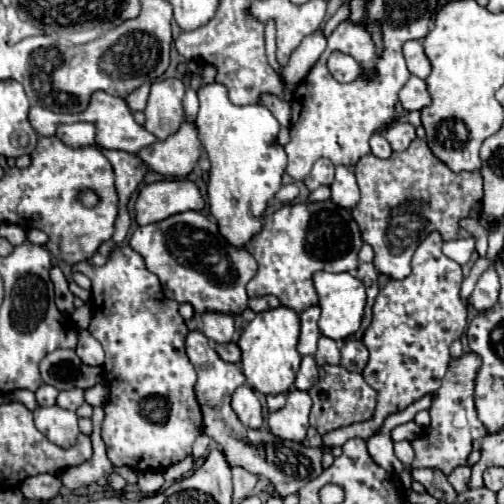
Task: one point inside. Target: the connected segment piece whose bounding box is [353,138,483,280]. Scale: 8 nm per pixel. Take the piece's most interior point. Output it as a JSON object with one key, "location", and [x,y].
{"location":[411,194]}

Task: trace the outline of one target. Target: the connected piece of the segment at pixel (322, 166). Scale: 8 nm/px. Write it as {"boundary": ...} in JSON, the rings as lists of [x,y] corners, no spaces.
{"boundary":[[[319,158],[315,164],[313,164],[313,170],[311,174],[305,178],[305,186],[309,190],[315,190],[319,186],[329,186],[333,182],[333,172],[335,172],[335,166],[331,160],[325,160],[325,158]]]}

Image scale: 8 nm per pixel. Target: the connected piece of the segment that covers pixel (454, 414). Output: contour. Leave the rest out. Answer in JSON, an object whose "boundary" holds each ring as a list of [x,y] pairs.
{"boundary":[[[467,352],[461,358],[455,358],[449,362],[447,374],[445,374],[439,390],[433,392],[433,400],[431,400],[431,408],[429,408],[431,424],[425,430],[427,434],[411,442],[411,446],[415,450],[415,460],[411,462],[411,468],[437,468],[443,474],[451,474],[457,466],[465,464],[467,456],[471,454],[473,436],[487,434],[483,422],[477,418],[475,396],[473,396],[479,366],[481,366],[481,358],[473,352]]]}

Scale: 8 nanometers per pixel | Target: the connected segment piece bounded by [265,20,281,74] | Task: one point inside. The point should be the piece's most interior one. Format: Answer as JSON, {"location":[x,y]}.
{"location":[270,28]}

